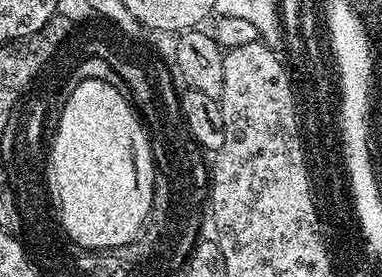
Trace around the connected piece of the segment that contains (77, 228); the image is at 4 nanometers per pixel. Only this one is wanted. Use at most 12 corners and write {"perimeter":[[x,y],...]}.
{"perimeter":[[101,79],[57,113],[51,193],[83,251],[137,238],[148,130]]}

